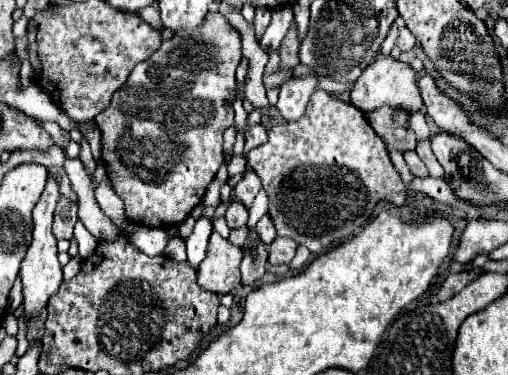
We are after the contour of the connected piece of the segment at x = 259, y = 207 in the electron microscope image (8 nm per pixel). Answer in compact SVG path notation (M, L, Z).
M261 190L261 192L257 194L257 198L255 198L255 202L253 202L251 208L249 208L247 228L253 228L253 226L259 222L259 218L267 212L267 206L269 206L269 196L267 196L265 190Z

